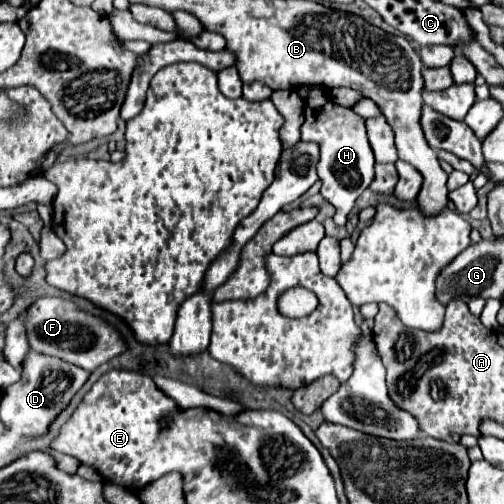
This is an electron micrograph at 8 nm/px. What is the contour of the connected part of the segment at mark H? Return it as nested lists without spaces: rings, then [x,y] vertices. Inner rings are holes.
[[[311,90],[305,102],[305,124],[301,126],[301,140],[315,142],[321,148],[321,160],[317,164],[319,178],[323,182],[321,196],[331,202],[337,212],[333,216],[335,224],[343,226],[347,222],[347,214],[355,206],[355,200],[369,188],[373,180],[373,150],[365,132],[365,118],[355,114],[351,108],[335,104],[327,92]]]

